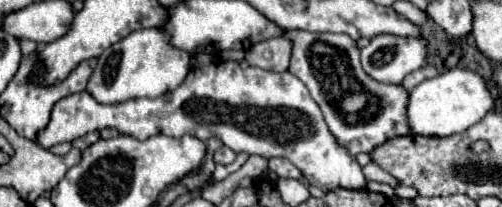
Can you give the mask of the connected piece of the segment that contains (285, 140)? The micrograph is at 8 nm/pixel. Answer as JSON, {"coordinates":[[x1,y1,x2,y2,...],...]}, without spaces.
{"coordinates":[[219,60,211,62,201,68,191,68,185,82,175,88,173,92,167,92,161,98,131,98,119,104,99,104,89,92,79,92,65,96,55,104,51,110,51,120,47,128,39,130,37,144,43,148,51,148,61,142,73,142,75,138,85,136,87,132,93,130,103,130,103,128,115,128,125,136,135,136,137,140,145,140,155,134,167,134,167,136,183,136,183,134,193,134,199,140,209,140,209,138,219,138,227,148,235,152,247,152,247,154,259,154,265,158,281,156,291,160,303,174,303,178,321,188,321,190,335,190,335,188,347,188,347,190,363,190,367,186,367,180,361,172,361,166,355,162,355,158,341,148,333,134,327,130,327,124,323,120,323,114,311,94,307,92,307,86,293,76,291,72,269,72,261,70,255,66,239,64,233,60]]}

